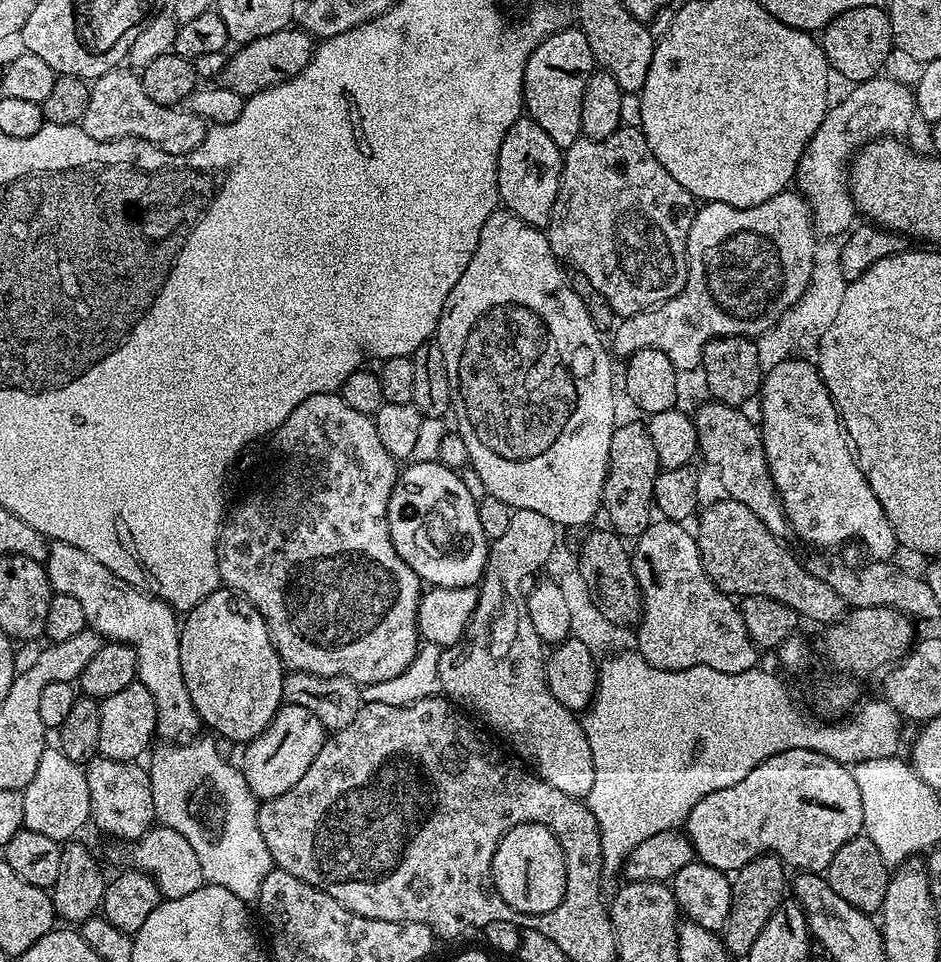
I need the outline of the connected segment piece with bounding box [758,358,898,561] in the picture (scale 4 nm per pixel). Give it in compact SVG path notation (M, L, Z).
M798 359L784 360L773 369L765 371L758 393L758 427L760 440L764 443L764 458L776 494L788 515L791 531L796 531L802 539L812 544L840 544L851 536L857 536L864 540L872 560L891 561L898 549L896 535L878 498L874 498L874 490L870 490L870 482L866 482L862 474L848 432L840 421L840 411L836 409L836 403L822 382L819 367L811 359Z

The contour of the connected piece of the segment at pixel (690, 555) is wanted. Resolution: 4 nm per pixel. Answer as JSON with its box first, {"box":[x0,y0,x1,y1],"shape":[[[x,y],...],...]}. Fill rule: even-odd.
{"box":[630,518,758,674],"shape":[[[656,518],[649,524],[648,529],[646,529],[644,533],[635,537],[634,544],[636,544],[636,549],[634,547],[631,549],[630,557],[632,559],[632,569],[636,575],[636,585],[640,588],[640,603],[642,605],[639,621],[634,628],[634,631],[636,631],[635,651],[640,654],[643,660],[650,662],[655,668],[661,668],[662,670],[686,670],[694,666],[710,666],[722,674],[751,672],[757,667],[756,655],[758,655],[758,649],[756,643],[748,636],[746,622],[740,613],[739,603],[737,603],[733,597],[729,596],[727,592],[722,591],[722,589],[720,589],[720,587],[706,574],[706,570],[702,566],[700,551],[696,546],[696,537],[689,529],[687,532],[684,527],[685,525],[683,523],[675,520]]]}

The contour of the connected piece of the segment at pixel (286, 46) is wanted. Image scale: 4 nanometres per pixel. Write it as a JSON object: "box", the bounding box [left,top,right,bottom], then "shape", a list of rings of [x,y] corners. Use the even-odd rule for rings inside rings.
{"box":[218,26,314,98],"shape":[[[289,26],[274,34],[266,34],[266,38],[241,44],[235,51],[227,57],[218,80],[223,87],[234,90],[234,94],[247,98],[297,76],[312,61],[314,40],[303,28]]]}

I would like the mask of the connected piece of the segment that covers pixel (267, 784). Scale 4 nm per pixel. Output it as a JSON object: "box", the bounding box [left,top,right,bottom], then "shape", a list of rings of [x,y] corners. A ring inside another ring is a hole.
{"box":[242,702,326,802],"shape":[[[287,702],[281,704],[271,726],[258,738],[249,740],[243,749],[242,771],[257,801],[270,802],[286,794],[286,790],[290,790],[290,786],[306,774],[310,762],[318,758],[318,750],[322,750],[325,739],[326,729],[322,722],[318,722],[306,706],[294,706]]]}

